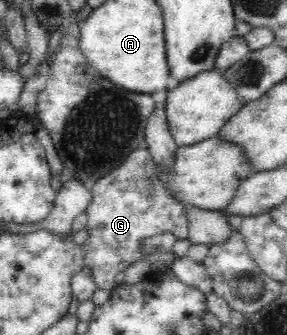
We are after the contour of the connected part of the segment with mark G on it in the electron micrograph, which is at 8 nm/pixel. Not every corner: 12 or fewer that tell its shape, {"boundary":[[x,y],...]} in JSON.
{"boundary":[[149,148],[95,182],[84,266],[97,289],[139,242],[188,238]]}

